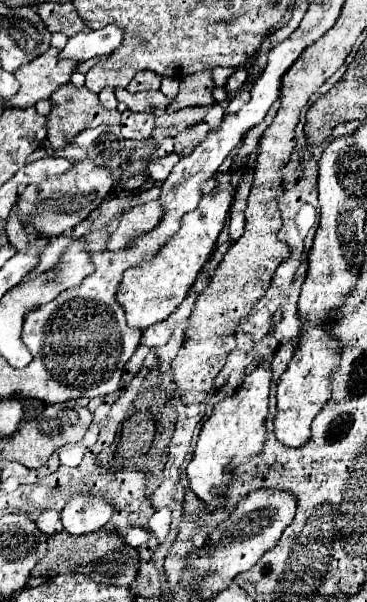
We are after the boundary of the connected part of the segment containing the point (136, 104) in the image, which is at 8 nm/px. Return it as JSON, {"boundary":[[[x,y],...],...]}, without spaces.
{"boundary":[[[117,88],[115,90],[115,94],[117,94],[117,100],[119,102],[123,102],[123,104],[127,104],[129,106],[129,110],[133,110],[133,112],[145,112],[149,114],[153,114],[153,112],[160,112],[159,107],[153,106],[153,105],[159,105],[159,104],[153,104],[153,96],[156,96],[154,103],[156,102],[162,102],[163,97],[165,97],[160,90],[153,91],[153,92],[137,92],[137,94],[131,94],[131,92],[127,92],[125,88]]]}

